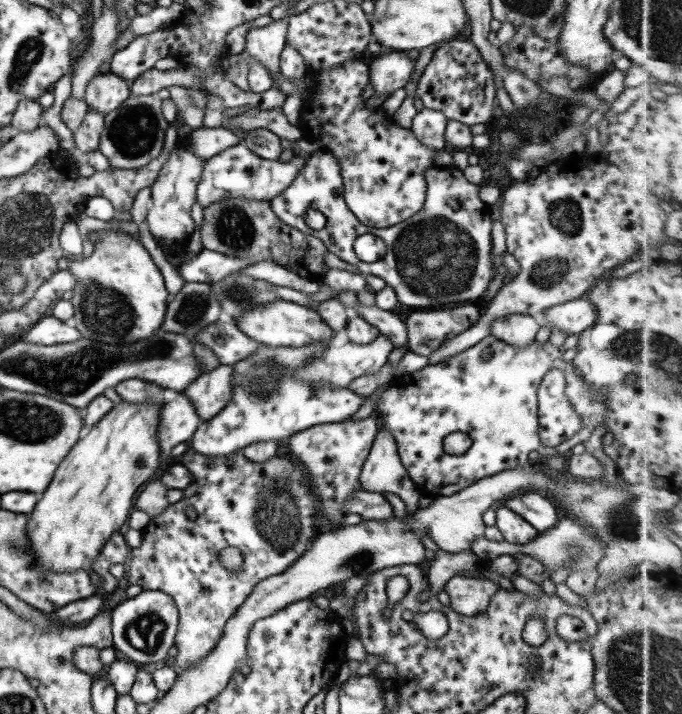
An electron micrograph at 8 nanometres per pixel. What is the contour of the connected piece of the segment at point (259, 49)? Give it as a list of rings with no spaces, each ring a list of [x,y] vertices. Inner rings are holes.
[[[286,16],[278,21],[273,20],[265,27],[255,27],[253,21],[245,22],[245,25],[249,27],[244,52],[261,62],[262,66],[265,66],[271,72],[275,89],[280,89],[277,83],[278,74],[281,73],[279,58],[287,44],[287,20],[289,18],[290,16]]]

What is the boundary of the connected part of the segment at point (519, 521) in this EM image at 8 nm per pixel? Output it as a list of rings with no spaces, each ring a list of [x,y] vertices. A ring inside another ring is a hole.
[[[497,505],[495,512],[496,528],[502,533],[504,540],[514,544],[526,544],[537,537],[539,532],[536,528],[513,510]]]

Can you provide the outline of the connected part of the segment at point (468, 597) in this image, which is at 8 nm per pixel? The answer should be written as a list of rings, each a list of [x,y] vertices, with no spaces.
[[[483,571],[478,578],[457,574],[444,585],[453,610],[472,619],[487,609],[492,596],[498,592],[499,587],[498,583],[484,577]]]

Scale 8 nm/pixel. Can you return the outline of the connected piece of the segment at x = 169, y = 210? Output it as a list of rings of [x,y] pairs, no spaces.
[[[189,135],[184,140],[178,140],[176,146],[170,151],[167,161],[162,166],[156,178],[156,182],[150,186],[152,191],[152,206],[148,210],[148,216],[146,221],[148,222],[149,230],[155,241],[161,247],[162,250],[168,250],[172,252],[186,253],[188,248],[188,240],[190,240],[190,234],[194,234],[196,222],[192,219],[192,208],[197,200],[197,187],[202,175],[202,169],[204,169],[204,160],[197,157],[188,147],[185,147],[184,141],[188,139]]]

